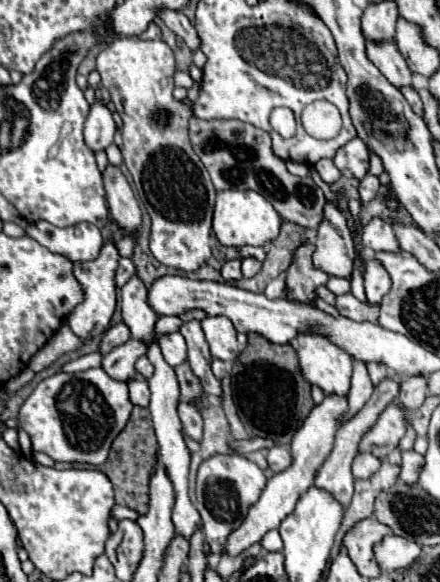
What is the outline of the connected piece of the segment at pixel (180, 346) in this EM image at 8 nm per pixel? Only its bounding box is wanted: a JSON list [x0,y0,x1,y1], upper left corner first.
[158,332,188,368]

